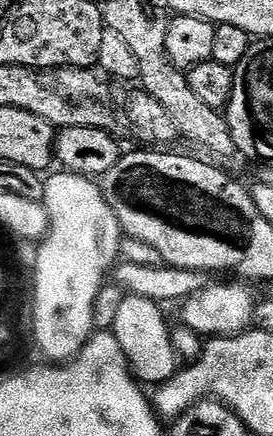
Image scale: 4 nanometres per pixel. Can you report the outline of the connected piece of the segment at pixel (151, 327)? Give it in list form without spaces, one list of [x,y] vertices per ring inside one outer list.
[[[125,296],[111,323],[111,332],[115,333],[118,343],[128,360],[128,367],[137,382],[145,386],[159,387],[169,381],[178,372],[176,365],[176,345],[172,342],[172,333],[168,330],[168,321],[159,304],[150,299]]]

